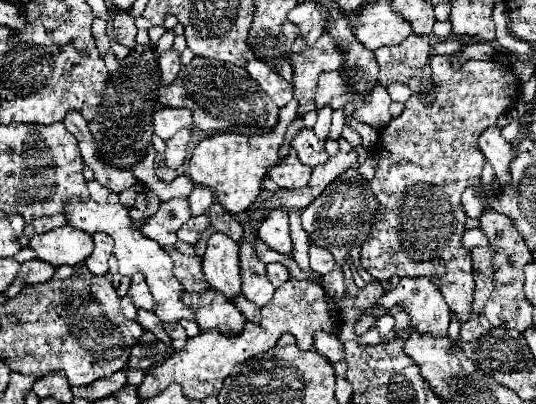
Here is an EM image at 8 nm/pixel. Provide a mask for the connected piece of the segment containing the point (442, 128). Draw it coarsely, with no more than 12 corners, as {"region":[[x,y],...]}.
{"region":[[432,57],[374,145],[360,263],[428,277],[462,325],[474,277],[460,197],[478,137],[516,105],[500,61]]}

